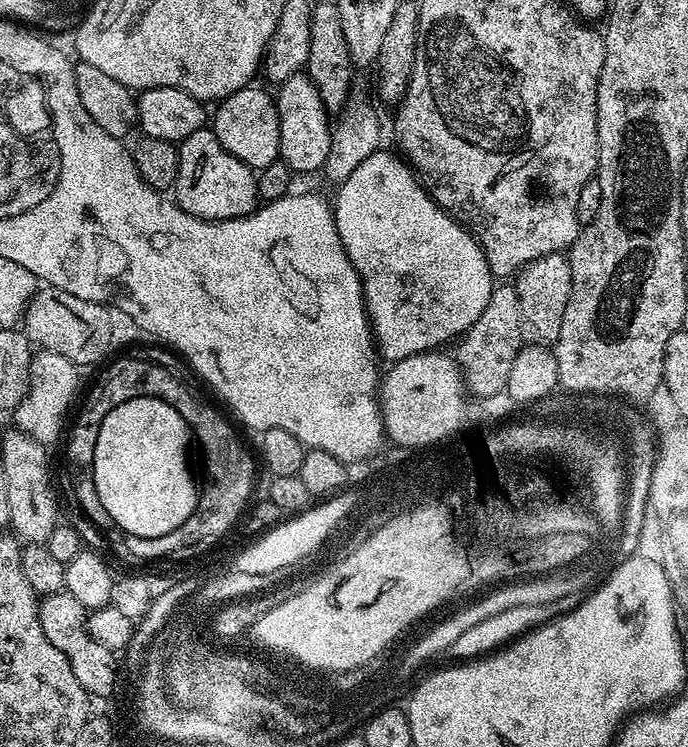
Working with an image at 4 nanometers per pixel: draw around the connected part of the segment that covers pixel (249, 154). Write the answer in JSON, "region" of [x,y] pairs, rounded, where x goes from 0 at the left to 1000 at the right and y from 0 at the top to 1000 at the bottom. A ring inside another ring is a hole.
{"region":[[[362,115],[334,126],[313,141],[314,151],[305,155],[305,170],[317,190],[340,212],[358,217],[368,228],[392,222],[407,206],[407,165],[397,124],[382,123],[374,115]]]}

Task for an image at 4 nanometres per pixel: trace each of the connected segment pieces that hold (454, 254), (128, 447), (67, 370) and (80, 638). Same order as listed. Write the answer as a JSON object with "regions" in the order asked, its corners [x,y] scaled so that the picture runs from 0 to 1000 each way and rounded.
{"regions":[[[[549,201],[544,206],[538,206],[538,212],[532,212],[532,217],[526,217],[526,222],[520,222],[515,228],[515,233],[509,233],[509,238],[503,238],[499,246],[493,248],[490,257],[494,258],[490,260],[488,268],[485,266],[485,288],[488,307],[497,319],[497,329],[509,345],[515,361],[523,368],[523,380],[529,384],[529,410],[535,414],[535,432],[541,436],[541,454],[547,470],[557,481],[560,477],[564,485],[574,485],[584,479],[596,479],[609,471],[638,467],[650,455],[661,456],[673,450],[683,436],[689,436],[689,431],[695,431],[695,420],[701,420],[701,415],[706,415],[706,404],[712,404],[712,394],[718,384],[718,371],[706,351],[703,337],[698,333],[698,325],[692,323],[692,317],[686,315],[685,309],[667,295],[653,289],[632,266],[624,262],[605,232],[580,207],[568,209],[567,205],[558,202]]],[[[189,533],[189,538],[177,538],[177,544],[166,544],[166,549],[154,554],[137,597],[131,639],[156,688],[188,719],[230,720],[247,715],[283,684],[288,648],[279,644],[279,632],[273,628],[273,589],[276,594],[276,574],[265,554],[230,533]]],[[[54,467],[45,482],[45,511],[32,538],[19,548],[22,572],[65,597],[76,597],[87,578],[92,580],[93,560],[113,522],[115,491],[99,479],[77,470]]],[[[97,790],[65,797],[58,803],[58,831],[61,849],[96,876],[102,886],[102,897],[108,897],[108,908],[119,913],[119,918],[135,933],[157,932],[169,921],[170,880],[154,865],[137,859],[125,839],[125,815]]]]}

